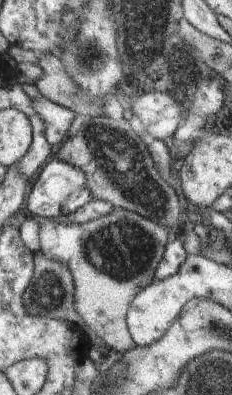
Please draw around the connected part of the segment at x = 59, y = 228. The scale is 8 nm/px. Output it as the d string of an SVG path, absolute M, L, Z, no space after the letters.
M121 207L85 224L48 219L41 225L41 251L48 260L65 265L72 272L74 308L84 324L108 344L113 357L121 357L136 346L127 315L137 297L156 282L158 266L169 244L169 231L140 212Z

